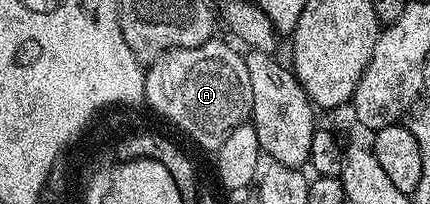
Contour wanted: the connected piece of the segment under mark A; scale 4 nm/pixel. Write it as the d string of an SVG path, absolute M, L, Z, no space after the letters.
M213 39L202 43L198 47L182 47L181 49L168 49L166 52L161 53L159 57L155 58L147 66L144 75L144 101L156 113L161 113L166 120L172 125L177 125L186 136L192 141L197 141L204 149L215 151L222 147L222 143L226 139L226 135L230 135L230 131L234 131L234 127L245 124L251 118L252 104L254 103L254 95L250 91L250 71L246 71L246 63L239 48L231 49L224 41Z

